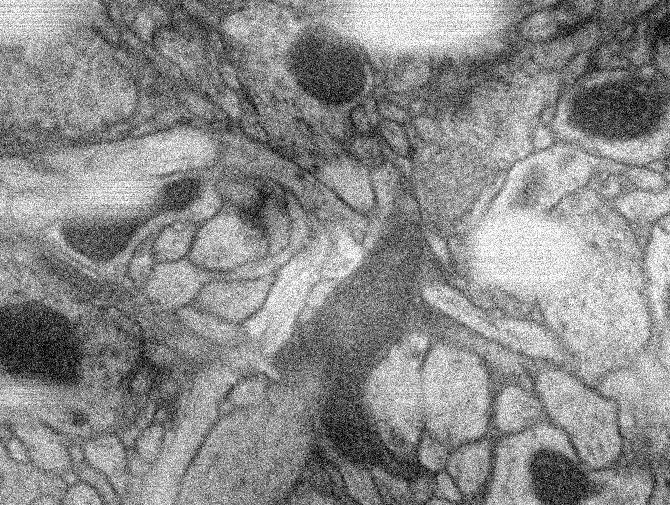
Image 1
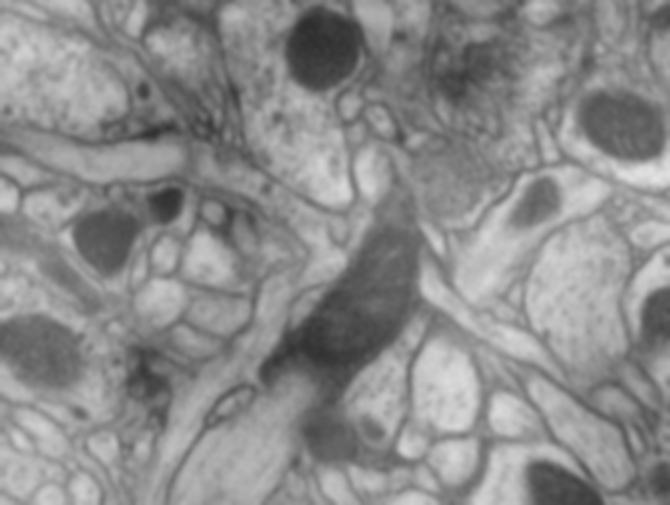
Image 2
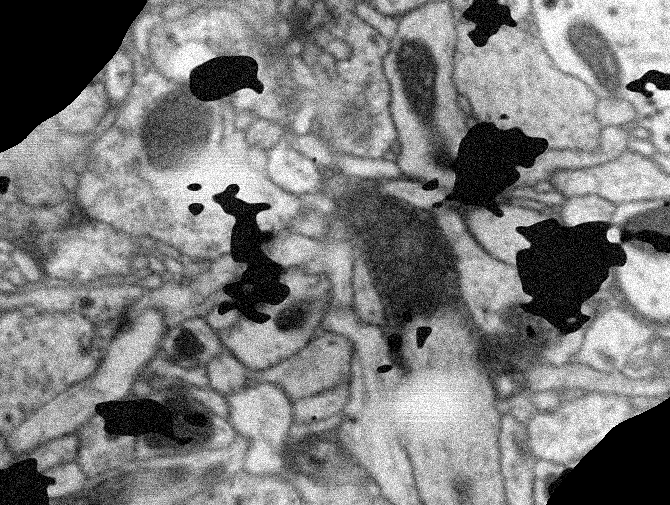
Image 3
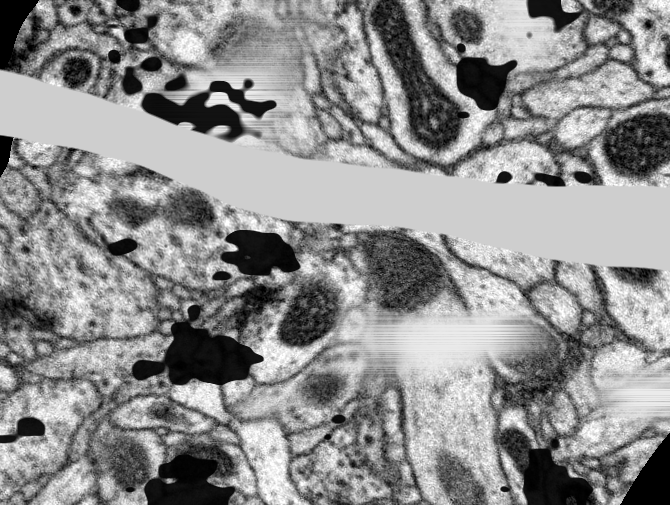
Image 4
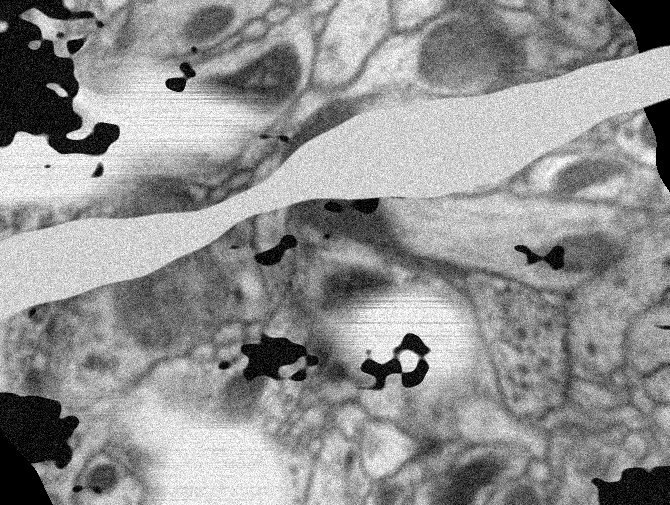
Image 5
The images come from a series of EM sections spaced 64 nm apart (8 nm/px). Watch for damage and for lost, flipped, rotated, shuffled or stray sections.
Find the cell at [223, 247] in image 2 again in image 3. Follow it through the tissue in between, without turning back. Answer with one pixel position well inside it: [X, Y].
[279, 329]

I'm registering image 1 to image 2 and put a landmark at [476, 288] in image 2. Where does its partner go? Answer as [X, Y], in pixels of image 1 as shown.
[481, 288]

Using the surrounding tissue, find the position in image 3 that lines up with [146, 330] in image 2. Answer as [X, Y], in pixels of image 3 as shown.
[280, 433]

